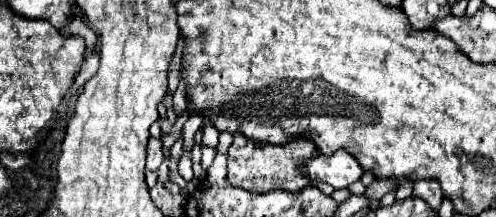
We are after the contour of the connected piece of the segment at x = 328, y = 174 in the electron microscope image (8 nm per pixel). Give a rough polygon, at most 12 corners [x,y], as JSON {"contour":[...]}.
{"contour":[[338,149],[304,163],[312,181],[344,189],[362,177],[350,153]]}

